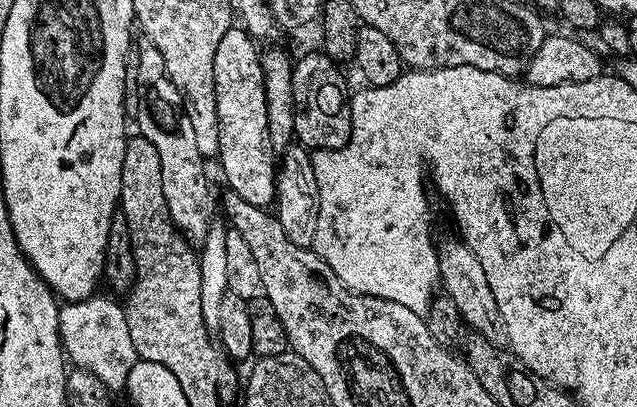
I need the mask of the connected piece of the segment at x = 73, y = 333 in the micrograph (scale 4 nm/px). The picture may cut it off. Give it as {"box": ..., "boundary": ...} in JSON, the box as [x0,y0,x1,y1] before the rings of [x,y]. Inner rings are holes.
{"box":[60,295,139,391],"boundary":[[[94,295],[60,306],[61,347],[65,350],[66,358],[76,368],[94,373],[110,391],[121,391],[127,383],[127,375],[131,375],[131,367],[139,358],[131,343],[131,331],[127,331],[124,304],[112,296],[101,296]]]}

